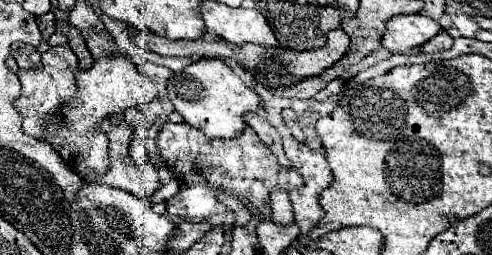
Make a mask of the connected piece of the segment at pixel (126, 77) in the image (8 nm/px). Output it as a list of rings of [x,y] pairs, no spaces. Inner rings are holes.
[[[123,52],[97,58],[95,64],[87,72],[79,72],[75,76],[75,80],[79,86],[77,100],[63,110],[63,120],[65,120],[63,126],[49,128],[47,142],[61,154],[61,158],[73,170],[77,166],[81,166],[81,168],[103,174],[109,166],[109,156],[107,156],[109,140],[105,134],[97,132],[95,126],[109,114],[121,114],[125,108],[151,102],[153,98],[157,98],[157,90],[155,90],[153,82],[147,76],[143,76],[135,68],[133,60]]]

